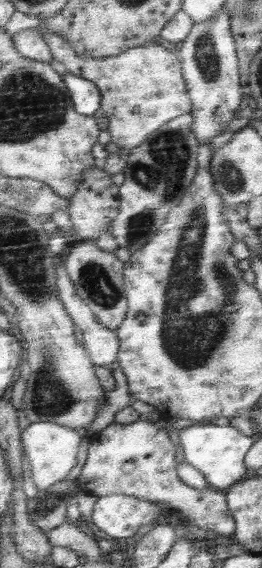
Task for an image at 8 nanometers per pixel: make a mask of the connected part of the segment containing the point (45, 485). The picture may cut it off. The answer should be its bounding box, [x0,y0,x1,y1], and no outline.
[21,421,82,489]

